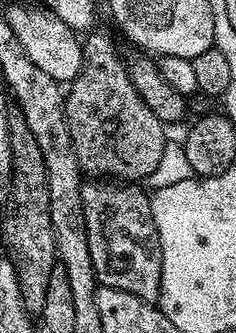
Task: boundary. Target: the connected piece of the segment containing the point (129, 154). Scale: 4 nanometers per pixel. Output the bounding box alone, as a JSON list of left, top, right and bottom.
[64,29,165,177]

